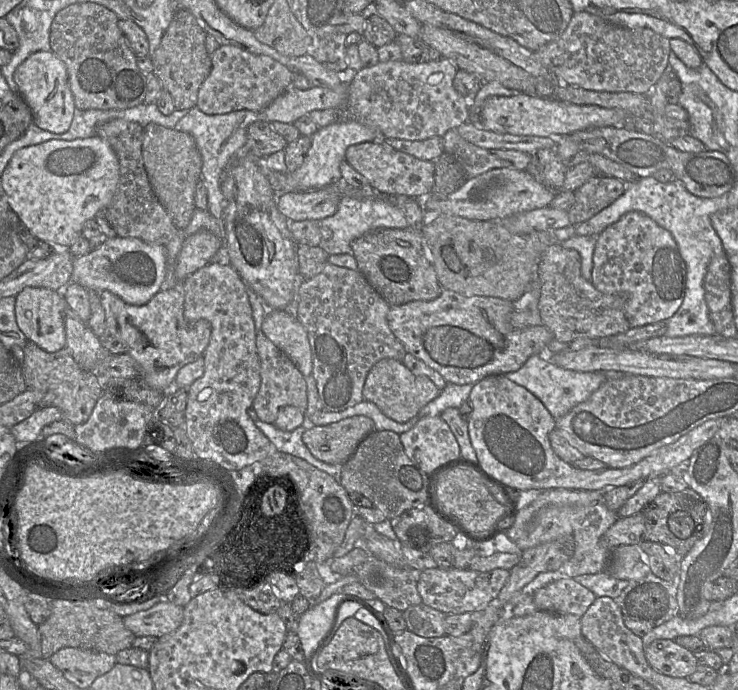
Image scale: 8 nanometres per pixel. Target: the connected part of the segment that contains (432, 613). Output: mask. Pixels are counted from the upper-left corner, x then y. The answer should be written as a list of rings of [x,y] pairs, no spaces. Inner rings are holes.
[[[424,603],[408,607],[403,612],[406,629],[424,638],[445,635],[446,615]]]

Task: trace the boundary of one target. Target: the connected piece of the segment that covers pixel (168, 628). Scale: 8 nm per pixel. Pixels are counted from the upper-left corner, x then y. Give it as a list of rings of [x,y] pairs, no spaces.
[[[161,601],[148,610],[125,616],[123,622],[136,637],[161,637],[176,630],[183,618],[184,607],[170,601]]]

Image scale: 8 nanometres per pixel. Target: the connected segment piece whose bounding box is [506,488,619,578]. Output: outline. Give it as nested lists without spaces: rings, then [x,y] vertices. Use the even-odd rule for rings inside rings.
[[[546,489],[531,504],[520,509],[513,527],[506,535],[521,551],[572,535],[575,552],[557,571],[570,578],[607,571],[613,549],[604,546],[604,534],[619,516],[607,508],[603,494],[604,491],[595,490]]]

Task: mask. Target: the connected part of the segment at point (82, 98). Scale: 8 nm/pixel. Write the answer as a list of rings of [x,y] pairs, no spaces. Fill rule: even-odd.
[[[93,2],[69,5],[60,10],[53,19],[50,28],[51,51],[66,65],[68,83],[77,109],[122,110],[144,103],[148,74],[139,69],[136,62],[137,56],[119,29],[118,20],[113,11]]]

